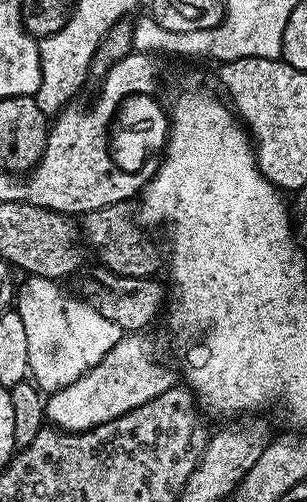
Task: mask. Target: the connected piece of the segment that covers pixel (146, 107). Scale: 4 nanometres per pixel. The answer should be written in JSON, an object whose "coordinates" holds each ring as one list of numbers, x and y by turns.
{"coordinates":[[124,92,116,104,112,104,112,112,108,112,108,120,104,120,104,152,108,152,108,160,112,160,112,168,116,172,126,170,130,176,140,176,145,182,160,169,161,157,155,150,163,149,166,144,166,133,170,128,170,120,160,109,156,98,150,98,140,92]]}

